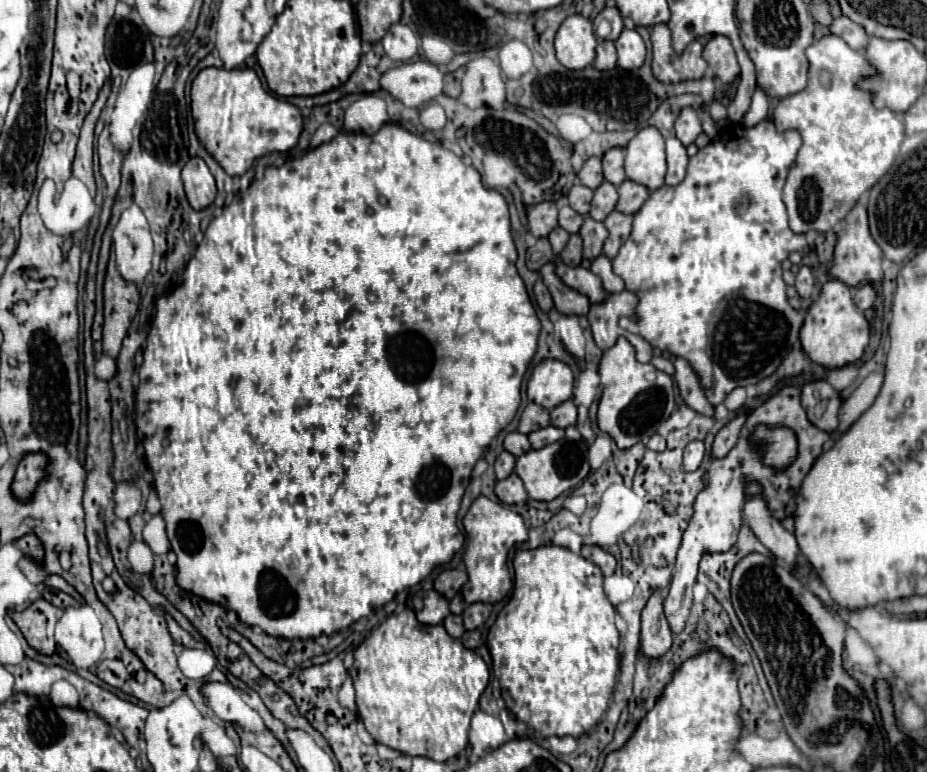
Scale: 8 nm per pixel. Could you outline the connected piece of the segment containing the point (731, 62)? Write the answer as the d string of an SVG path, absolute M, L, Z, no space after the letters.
M714 35L704 45L704 59L708 61L714 75L720 77L720 81L724 83L732 83L740 75L736 53L732 49L732 43L724 35Z

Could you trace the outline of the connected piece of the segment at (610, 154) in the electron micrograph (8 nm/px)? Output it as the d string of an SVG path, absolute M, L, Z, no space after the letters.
M614 147L610 151L604 153L602 157L602 165L604 165L604 179L610 181L612 185L620 185L626 179L624 173L624 149Z

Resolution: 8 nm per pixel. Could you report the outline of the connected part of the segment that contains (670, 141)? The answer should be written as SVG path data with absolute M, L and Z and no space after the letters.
M674 135L666 139L666 157L668 157L666 185L678 185L686 175L688 155L686 155L686 147Z

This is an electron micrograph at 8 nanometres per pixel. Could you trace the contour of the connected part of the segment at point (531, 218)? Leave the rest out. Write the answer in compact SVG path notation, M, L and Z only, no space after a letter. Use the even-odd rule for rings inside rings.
M554 201L532 205L528 211L528 227L534 237L546 237L558 225L558 207Z

